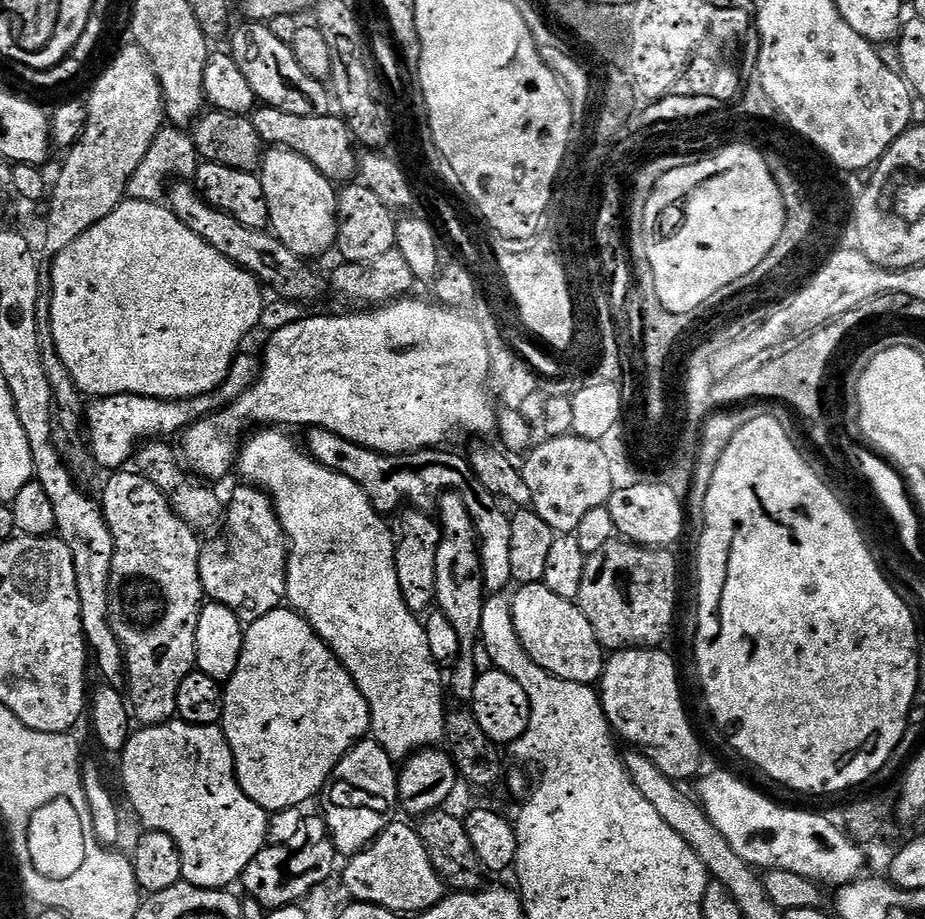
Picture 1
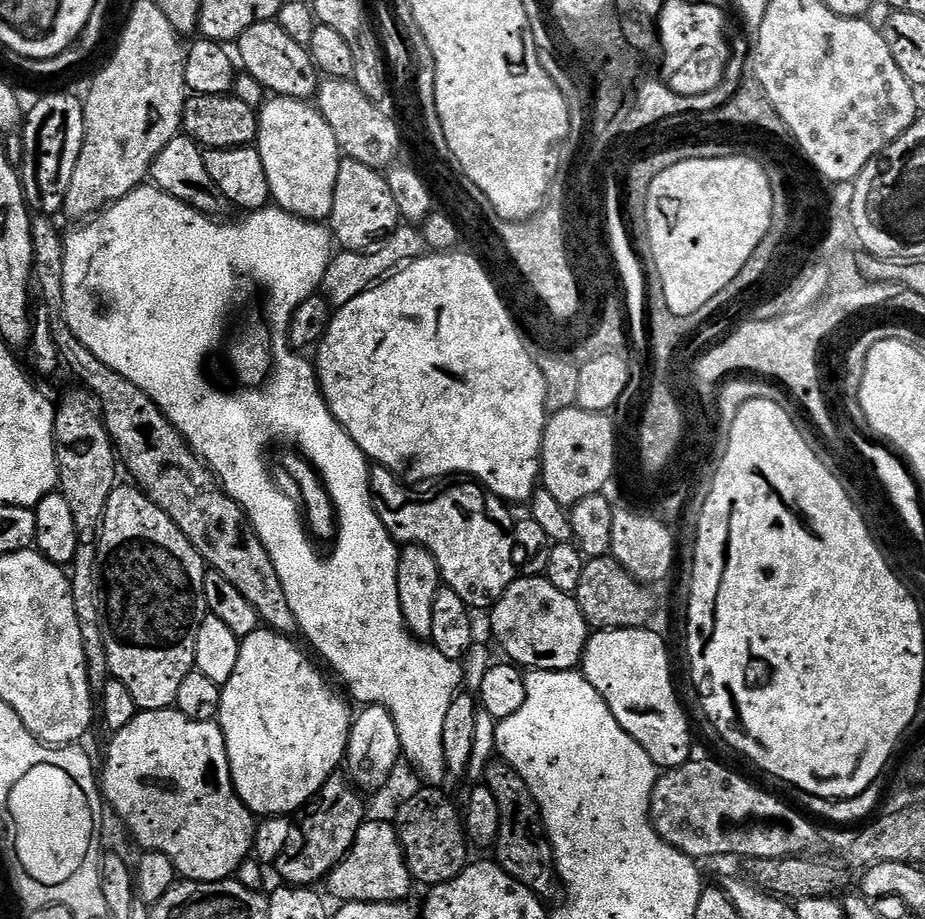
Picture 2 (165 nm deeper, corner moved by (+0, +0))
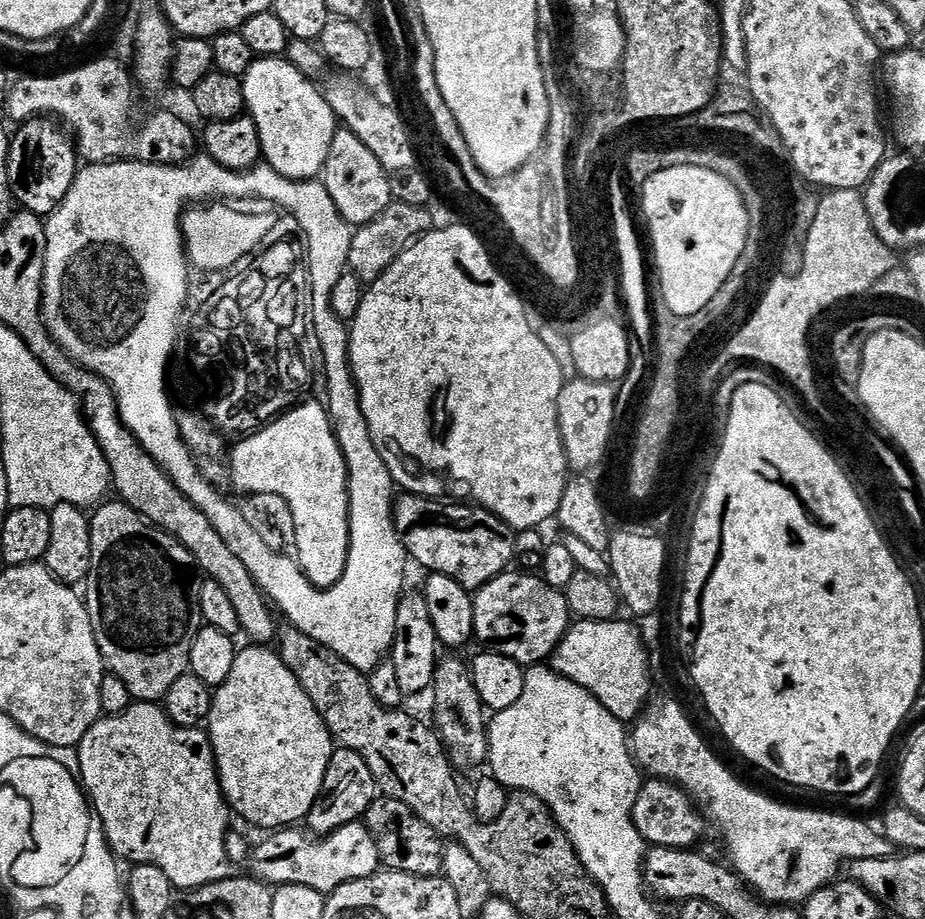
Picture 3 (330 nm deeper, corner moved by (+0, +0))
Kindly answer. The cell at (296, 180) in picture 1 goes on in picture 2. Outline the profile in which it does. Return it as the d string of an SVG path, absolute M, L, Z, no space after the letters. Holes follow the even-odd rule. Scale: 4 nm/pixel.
M285 96L265 99L258 115L260 129L255 147L262 154L262 166L266 166L266 182L270 182L270 197L275 207L304 220L327 221L334 206L334 186L342 159L330 122L309 101Z

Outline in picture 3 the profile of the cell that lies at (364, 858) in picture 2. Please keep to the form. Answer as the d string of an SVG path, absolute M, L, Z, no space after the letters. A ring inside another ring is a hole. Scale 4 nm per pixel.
M357 822L342 826L329 836L317 838L296 826L273 831L252 852L251 875L272 886L297 884L310 886L314 890L330 894L346 882L358 878L370 878L381 871L378 846L370 834L367 824Z

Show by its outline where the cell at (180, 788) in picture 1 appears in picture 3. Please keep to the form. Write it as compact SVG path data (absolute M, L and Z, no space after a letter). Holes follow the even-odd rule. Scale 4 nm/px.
M133 702L122 714L104 716L97 720L94 726L90 726L90 730L78 746L78 755L80 757L79 779L82 781L82 787L94 809L94 816L99 827L100 824L104 827L103 839L107 840L109 848L121 861L132 860L133 865L158 866L158 870L162 870L162 874L166 874L166 878L170 878L173 889L176 890L201 888L219 880L229 879L228 816L230 817L230 809L227 800L224 798L224 792L220 789L220 775L216 773L216 755L212 749L212 739L209 738L203 727L180 728L175 722L168 719L167 712L159 703Z

